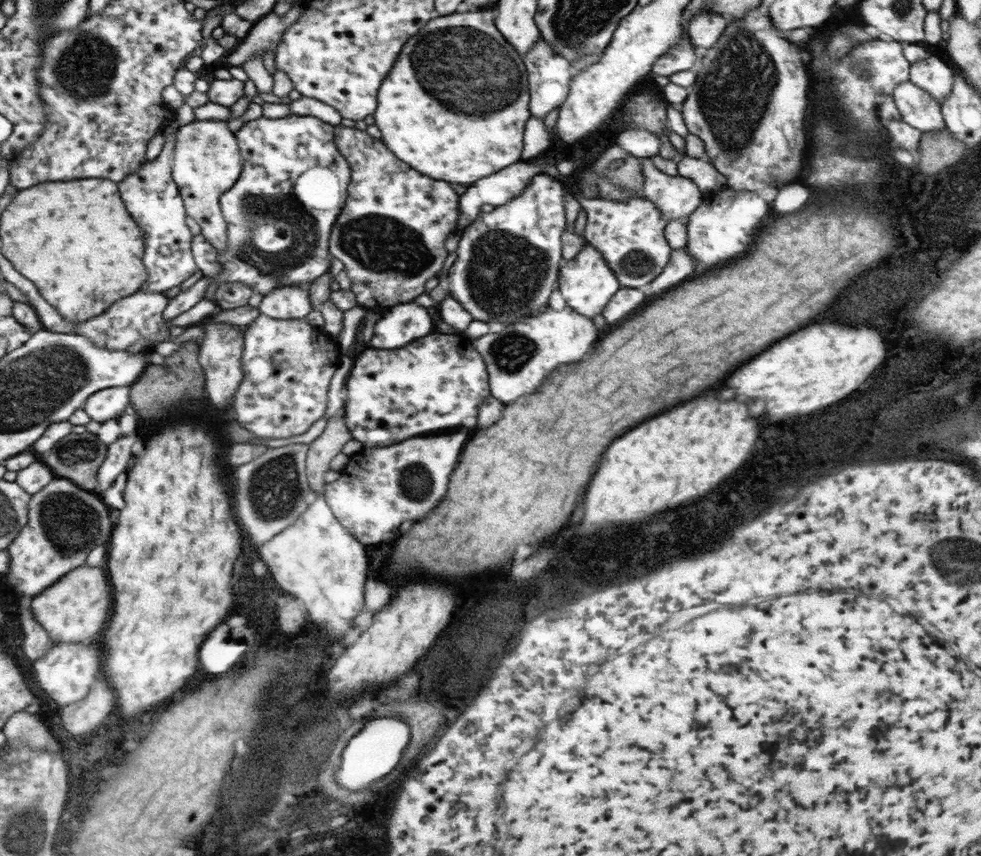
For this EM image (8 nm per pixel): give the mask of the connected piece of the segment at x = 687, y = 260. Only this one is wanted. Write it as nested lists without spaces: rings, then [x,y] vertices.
[[[680,248],[680,250],[672,251],[672,260],[665,266],[662,271],[662,278],[658,278],[658,282],[654,282],[654,286],[650,286],[648,294],[652,298],[658,298],[662,294],[668,292],[668,288],[676,288],[678,284],[686,282],[688,276],[692,276],[694,272],[694,262],[692,262],[691,254],[688,254],[688,248]]]

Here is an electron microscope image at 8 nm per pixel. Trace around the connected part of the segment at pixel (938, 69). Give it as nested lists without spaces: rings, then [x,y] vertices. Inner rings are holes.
[[[928,54],[924,60],[913,64],[910,80],[942,106],[952,92],[954,70],[938,56]]]

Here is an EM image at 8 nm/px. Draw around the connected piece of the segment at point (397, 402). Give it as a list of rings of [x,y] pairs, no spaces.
[[[452,330],[448,331],[450,334],[430,334],[430,338],[422,338],[418,342],[412,342],[410,346],[402,348],[402,350],[378,350],[367,348],[361,353],[357,354],[357,361],[355,367],[351,372],[347,384],[347,403],[345,406],[346,422],[350,424],[350,430],[354,434],[354,439],[362,442],[363,448],[384,448],[385,446],[392,446],[396,442],[414,438],[414,436],[428,436],[428,434],[442,434],[442,432],[452,432],[457,429],[464,428],[464,420],[468,416],[478,416],[480,406],[484,404],[484,400],[491,396],[490,385],[488,384],[488,371],[486,371],[486,363],[482,359],[482,355],[477,351],[474,341],[469,339],[465,334],[456,336]]]

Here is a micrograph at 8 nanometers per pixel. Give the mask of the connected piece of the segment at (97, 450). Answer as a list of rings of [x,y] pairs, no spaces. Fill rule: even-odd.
[[[88,430],[82,434],[70,433],[61,442],[62,458],[58,443],[44,461],[58,476],[74,480],[86,490],[98,490],[101,484],[99,472],[108,458],[109,445]]]

